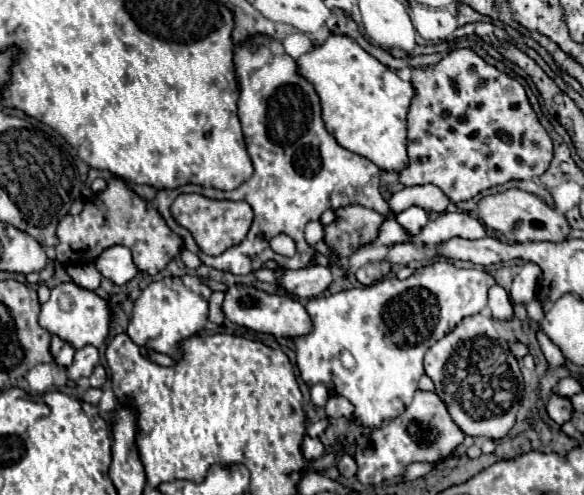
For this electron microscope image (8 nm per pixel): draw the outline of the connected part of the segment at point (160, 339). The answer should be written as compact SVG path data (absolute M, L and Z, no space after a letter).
M168 277L156 283L150 283L138 301L134 303L134 313L128 325L128 337L136 345L144 345L148 349L168 353L172 359L180 357L178 343L198 335L204 323L208 321L208 299L212 291L198 277Z

